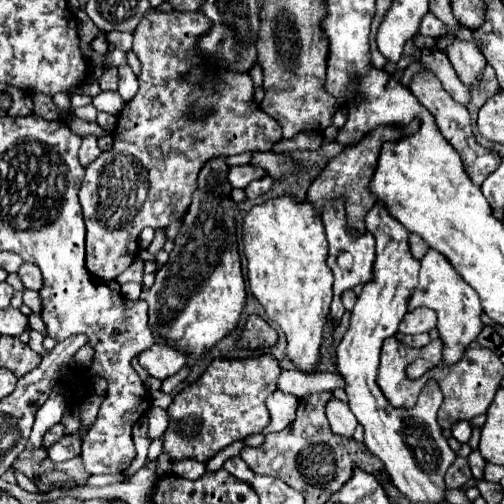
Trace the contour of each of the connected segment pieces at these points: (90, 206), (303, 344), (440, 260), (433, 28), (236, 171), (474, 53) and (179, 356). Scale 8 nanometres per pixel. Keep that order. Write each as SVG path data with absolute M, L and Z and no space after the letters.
M150 10L148 16L142 20L142 24L138 24L136 32L134 32L134 54L138 56L138 60L142 62L142 72L138 76L138 82L140 82L140 90L136 94L136 98L132 98L130 102L126 102L124 110L120 112L118 116L118 124L116 124L116 130L114 130L114 146L112 150L108 152L102 152L92 164L86 166L86 176L82 180L82 186L80 186L80 206L82 206L82 212L84 212L84 222L86 222L86 268L90 270L92 276L100 278L100 280L114 280L118 274L122 274L136 258L136 238L138 234L142 232L142 228L150 226L150 228L166 228L170 222L174 220L180 220L190 202L192 202L192 194L196 190L196 178L198 178L198 172L200 168L212 160L212 158L220 158L220 156L232 156L232 154L242 154L242 152L258 152L258 150L272 150L272 146L282 138L282 132L280 132L280 124L276 124L276 120L272 120L266 112L260 110L260 106L254 102L254 84L252 84L252 78L248 72L236 72L236 70L230 70L222 60L218 60L214 64L214 70L208 72L208 76L204 76L200 80L198 86L192 86L190 82L186 82L184 78L188 76L188 72L196 66L202 66L206 62L206 56L200 54L200 50L196 48L198 44L198 38L208 34L212 28L212 20L208 20L202 12L158 12L158 10Z
M288 194L272 198L246 212L242 220L242 240L244 240L244 254L248 260L248 284L252 294L264 306L268 318L274 320L284 330L288 338L290 360L298 364L304 372L314 372L314 366L318 364L320 358L318 348L322 344L322 332L328 322L330 302L332 302L332 272L326 264L328 242L318 210L308 200L298 202Z
M428 250L428 254L420 262L422 262L420 282L416 286L416 292L412 294L412 298L408 302L407 312L417 307L428 306L438 314L436 328L438 328L440 340L444 344L442 364L452 366L464 356L468 344L472 344L484 328L484 324L480 320L482 304L480 304L480 298L476 296L474 288L468 282L464 282L464 278L448 264L448 260L444 256L440 256L440 252Z
M428 12L428 14L424 16L424 20L422 20L420 34L422 34L422 36L432 36L432 38L436 38L444 28L446 28L446 26L444 26L440 20L436 20L436 16L432 16L432 12Z
M232 166L228 172L228 182L232 188L244 188L246 184L250 184L252 180L264 178L266 172L260 168L252 168L252 166Z
M454 38L444 48L444 52L450 58L458 78L462 80L462 84L466 84L468 88L476 88L480 82L482 70L486 68L486 60L484 60L482 52L478 50L478 46L470 40Z
M156 342L152 348L140 354L140 366L144 366L148 374L158 380L166 380L174 376L180 368L186 366L186 362L188 358L182 350L170 348L168 344L160 344L160 342Z

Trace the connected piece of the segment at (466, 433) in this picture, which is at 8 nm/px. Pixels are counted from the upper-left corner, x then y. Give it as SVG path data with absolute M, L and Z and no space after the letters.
M456 422L454 426L452 426L452 436L460 442L460 444L464 444L464 442L468 442L468 438L470 438L470 432L472 432L472 428L470 428L470 424L468 422Z

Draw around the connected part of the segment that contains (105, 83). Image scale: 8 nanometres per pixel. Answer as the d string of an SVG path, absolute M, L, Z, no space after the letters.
M108 68L104 70L104 74L98 78L102 90L116 90L118 88L118 70L116 68Z

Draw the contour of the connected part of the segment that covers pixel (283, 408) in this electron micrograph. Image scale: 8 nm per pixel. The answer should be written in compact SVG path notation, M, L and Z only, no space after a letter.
M276 390L272 396L266 398L266 406L270 412L270 424L262 430L262 434L270 434L270 432L280 432L286 426L292 424L294 416L296 416L296 406L298 406L298 398L294 394L288 392L280 392Z

